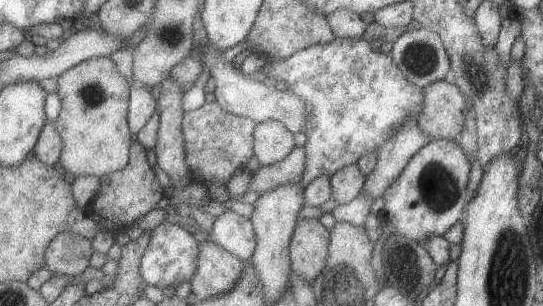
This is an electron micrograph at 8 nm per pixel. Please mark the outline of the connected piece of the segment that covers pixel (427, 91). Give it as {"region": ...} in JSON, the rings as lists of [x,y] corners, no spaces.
{"region":[[[446,80],[434,81],[423,88],[423,107],[421,107],[418,122],[419,129],[432,139],[459,141],[466,133],[463,129],[465,123],[469,122],[466,95],[457,84],[449,83]]]}

